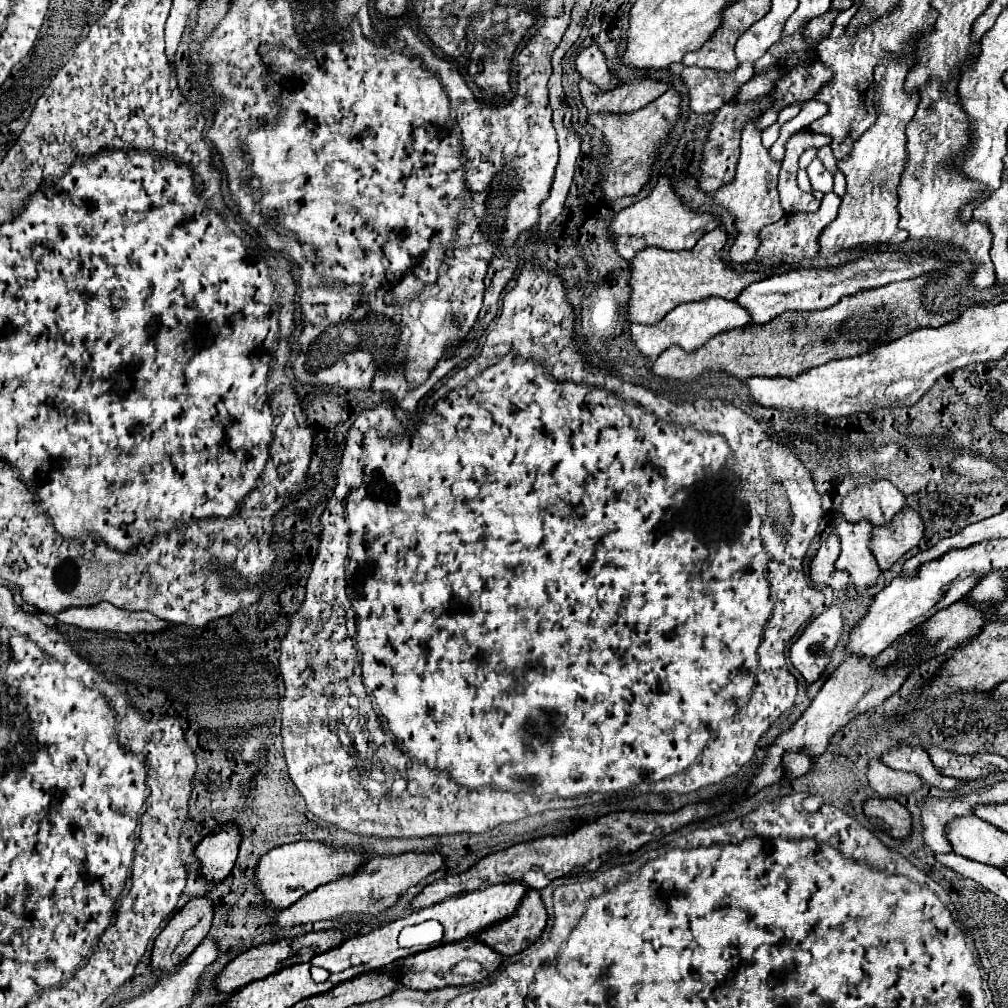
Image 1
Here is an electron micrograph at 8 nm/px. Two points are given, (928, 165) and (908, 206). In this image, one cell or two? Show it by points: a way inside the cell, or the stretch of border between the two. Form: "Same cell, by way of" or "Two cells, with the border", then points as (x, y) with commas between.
Same cell, by way of (926, 197)

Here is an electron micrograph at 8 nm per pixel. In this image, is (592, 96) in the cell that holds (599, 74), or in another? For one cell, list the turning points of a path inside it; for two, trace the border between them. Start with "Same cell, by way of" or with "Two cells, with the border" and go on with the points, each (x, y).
Two cells, with the border (582, 78), (594, 83), (601, 91), (610, 91), (612, 88), (616, 88), (618, 83)

